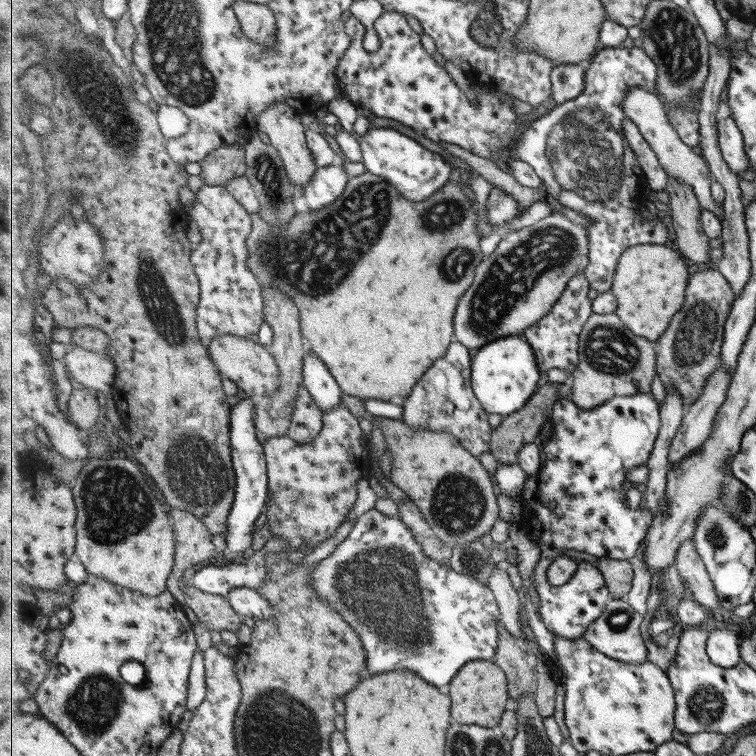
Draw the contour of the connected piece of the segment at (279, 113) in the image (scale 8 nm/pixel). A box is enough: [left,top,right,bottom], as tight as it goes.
[257,102,318,189]

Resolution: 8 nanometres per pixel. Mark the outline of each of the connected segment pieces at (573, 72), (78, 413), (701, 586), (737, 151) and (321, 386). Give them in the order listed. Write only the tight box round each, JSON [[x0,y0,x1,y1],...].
[[552,63,586,104],[68,385,101,432],[676,540,721,611],[717,100,751,176],[303,351,344,413]]

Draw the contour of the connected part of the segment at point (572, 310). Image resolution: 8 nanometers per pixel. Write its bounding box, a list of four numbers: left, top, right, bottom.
[521,271,594,375]

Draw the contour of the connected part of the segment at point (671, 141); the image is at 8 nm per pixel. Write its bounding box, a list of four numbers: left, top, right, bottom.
[625,86,725,221]

